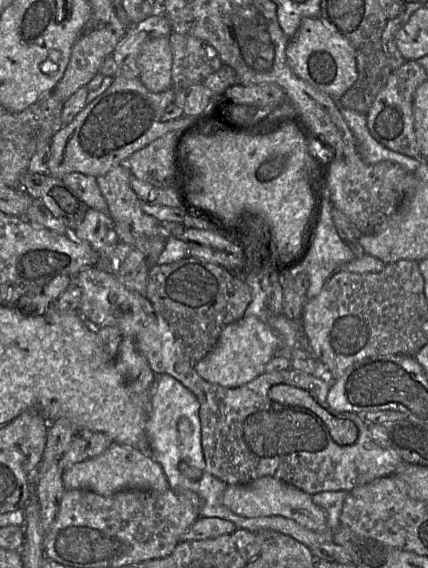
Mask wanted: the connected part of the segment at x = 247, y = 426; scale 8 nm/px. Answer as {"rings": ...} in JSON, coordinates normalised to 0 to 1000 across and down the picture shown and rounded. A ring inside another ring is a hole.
{"rings":[[[220,468],[189,475],[171,491],[173,500],[180,500],[192,512],[185,551],[203,567],[229,576],[273,576],[287,593],[313,600],[320,616],[343,632],[364,660],[393,658],[407,664],[460,699],[467,710],[470,785],[481,827],[528,852],[579,852],[610,840],[638,840],[734,871],[757,864],[818,864],[876,843],[921,836],[939,817],[960,817],[939,810],[925,794],[883,783],[864,766],[862,746],[843,731],[790,725],[771,718],[764,697],[773,673],[766,664],[722,660],[673,648],[617,655],[589,671],[549,683],[488,674],[458,655],[453,644],[432,636],[395,572],[339,521],[301,511],[271,484]],[[647,676],[671,676],[715,687],[745,713],[785,736],[822,741],[836,755],[834,775],[820,783],[792,783],[738,727],[710,717],[659,713],[638,706],[629,697],[629,687]]]}

